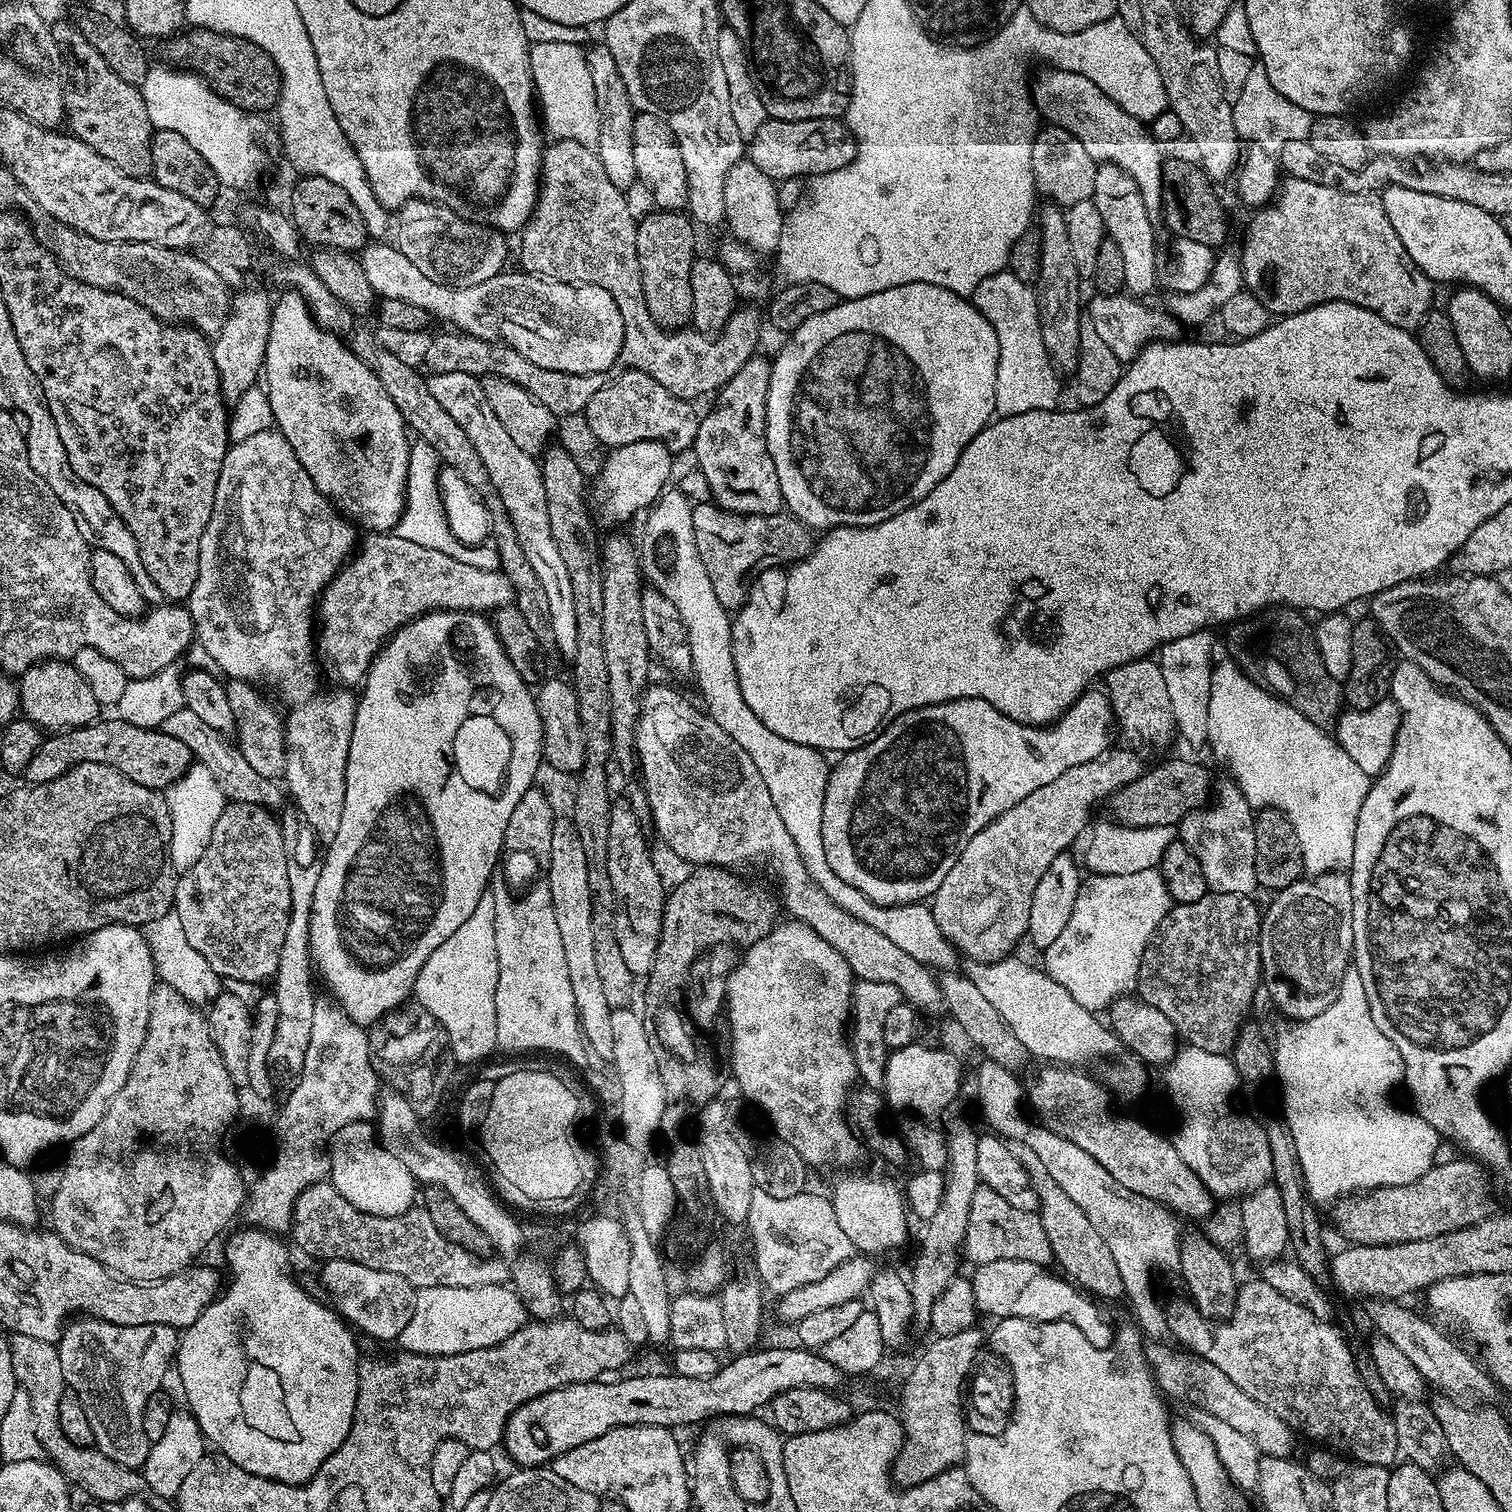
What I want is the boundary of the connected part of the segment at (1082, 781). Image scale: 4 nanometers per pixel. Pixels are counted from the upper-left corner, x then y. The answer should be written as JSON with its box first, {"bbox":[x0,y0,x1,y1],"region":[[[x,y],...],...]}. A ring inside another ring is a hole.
{"bbox":[930,748,1142,962],"region":[[[1115,748],[1090,762],[1082,762],[1082,766],[1070,766],[1070,770],[1058,774],[1054,782],[1038,786],[1034,794],[1026,794],[1022,802],[1010,806],[1006,814],[991,820],[970,838],[970,842],[966,842],[966,850],[962,850],[958,862],[950,866],[949,874],[946,874],[941,886],[931,897],[930,907],[943,936],[967,959],[994,962],[1012,954],[1010,952],[1016,944],[1027,935],[1031,899],[1039,879],[1042,874],[1046,874],[1046,866],[1050,866],[1050,862],[1054,862],[1060,852],[1073,847],[1071,844],[1075,842],[1076,835],[1084,827],[1089,827],[1088,815],[1099,800],[1107,801],[1122,786],[1140,777],[1142,767],[1140,768],[1139,758],[1132,752]]]}

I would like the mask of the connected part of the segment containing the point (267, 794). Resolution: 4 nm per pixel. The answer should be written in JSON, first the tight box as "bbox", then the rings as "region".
{"bbox":[162,707,281,810],"region":[[[183,707],[174,714],[170,714],[170,718],[164,720],[162,731],[178,738],[178,742],[186,742],[186,746],[190,746],[193,757],[199,763],[204,764],[206,770],[210,770],[210,774],[214,774],[218,786],[222,786],[222,794],[229,801],[237,800],[238,802],[261,804],[263,808],[269,810],[281,807],[281,785],[277,781],[262,778],[262,774],[257,774],[250,767],[250,762],[246,762],[239,747],[225,733],[214,730],[211,726],[206,726],[206,722],[202,722],[202,718],[198,718],[198,714],[194,714],[194,710]]]}

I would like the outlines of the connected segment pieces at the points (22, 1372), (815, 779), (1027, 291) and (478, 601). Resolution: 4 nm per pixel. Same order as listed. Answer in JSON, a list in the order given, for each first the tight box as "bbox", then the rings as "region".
[{"bbox":[8,1333,149,1506],"region":[[[11,1333],[8,1336],[10,1358],[14,1366],[17,1385],[29,1396],[33,1412],[34,1432],[41,1443],[43,1455],[68,1479],[69,1485],[81,1488],[86,1497],[105,1506],[116,1506],[121,1502],[149,1495],[148,1483],[143,1471],[122,1466],[106,1458],[96,1447],[74,1446],[66,1434],[62,1434],[62,1422],[58,1422],[58,1402],[62,1402],[65,1390],[62,1374],[62,1358],[56,1344],[42,1342],[42,1338],[29,1338],[26,1334]]]},{"bbox":[718,720,832,886],"region":[[[720,720],[718,726],[754,758],[754,766],[758,766],[758,774],[762,774],[762,782],[766,782],[766,790],[770,790],[770,798],[774,798],[774,806],[778,806],[778,814],[790,838],[794,838],[794,846],[798,846],[810,878],[826,886],[829,880],[824,872],[832,871],[830,862],[826,862],[826,846],[822,846],[822,806],[830,771],[830,764],[824,761],[827,760],[825,753],[774,734],[761,720]]]},{"bbox":[970,270,1061,416],"region":[[[1011,270],[995,272],[978,282],[970,299],[998,336],[998,378],[994,382],[995,415],[1013,416],[1026,414],[1026,410],[1055,409],[1060,400],[1061,373],[1042,342],[1033,285],[1025,277],[1015,276]]]},{"bbox":[318,532,516,685],"region":[[[368,532],[365,537],[365,540],[364,537],[362,540],[362,547],[324,587],[318,601],[318,652],[324,655],[323,671],[325,668],[329,678],[340,683],[337,685],[359,685],[367,676],[373,658],[392,639],[392,635],[401,626],[426,612],[443,610],[484,614],[489,610],[509,607],[515,601],[516,592],[512,589],[510,578],[506,578],[499,570],[491,572],[478,566],[470,566],[466,562],[458,562],[458,558],[442,554],[442,550],[430,550],[430,546],[418,546],[418,542],[398,538],[392,532]]]}]

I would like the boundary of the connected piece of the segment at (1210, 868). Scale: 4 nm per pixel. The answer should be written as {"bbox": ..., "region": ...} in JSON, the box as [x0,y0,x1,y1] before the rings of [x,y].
{"bbox":[1178,780,1257,897],"region":[[[1226,780],[1221,787],[1217,787],[1214,799],[1200,809],[1191,812],[1178,825],[1178,838],[1191,850],[1195,858],[1202,865],[1202,874],[1206,874],[1209,889],[1222,894],[1238,894],[1251,897],[1257,891],[1256,883],[1256,834],[1254,810],[1248,799],[1242,794],[1235,781]]]}

